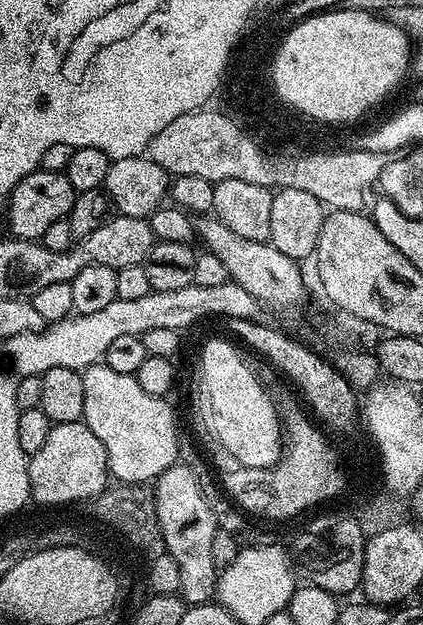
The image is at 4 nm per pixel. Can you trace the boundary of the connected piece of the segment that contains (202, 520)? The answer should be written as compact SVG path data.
M175 465L159 475L153 487L155 513L166 543L165 554L171 555L180 569L178 590L181 598L190 605L211 602L220 574L212 561L212 537L216 537L219 530L199 475L191 466Z

